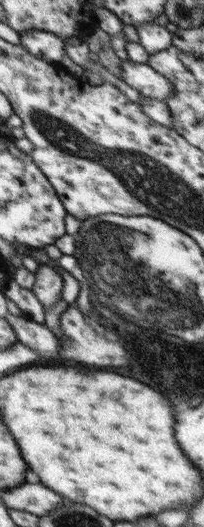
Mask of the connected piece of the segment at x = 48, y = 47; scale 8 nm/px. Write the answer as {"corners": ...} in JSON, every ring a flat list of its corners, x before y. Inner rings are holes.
{"corners":[[31,30,18,33,23,48,41,60,59,63,66,56,66,41,52,32]]}

